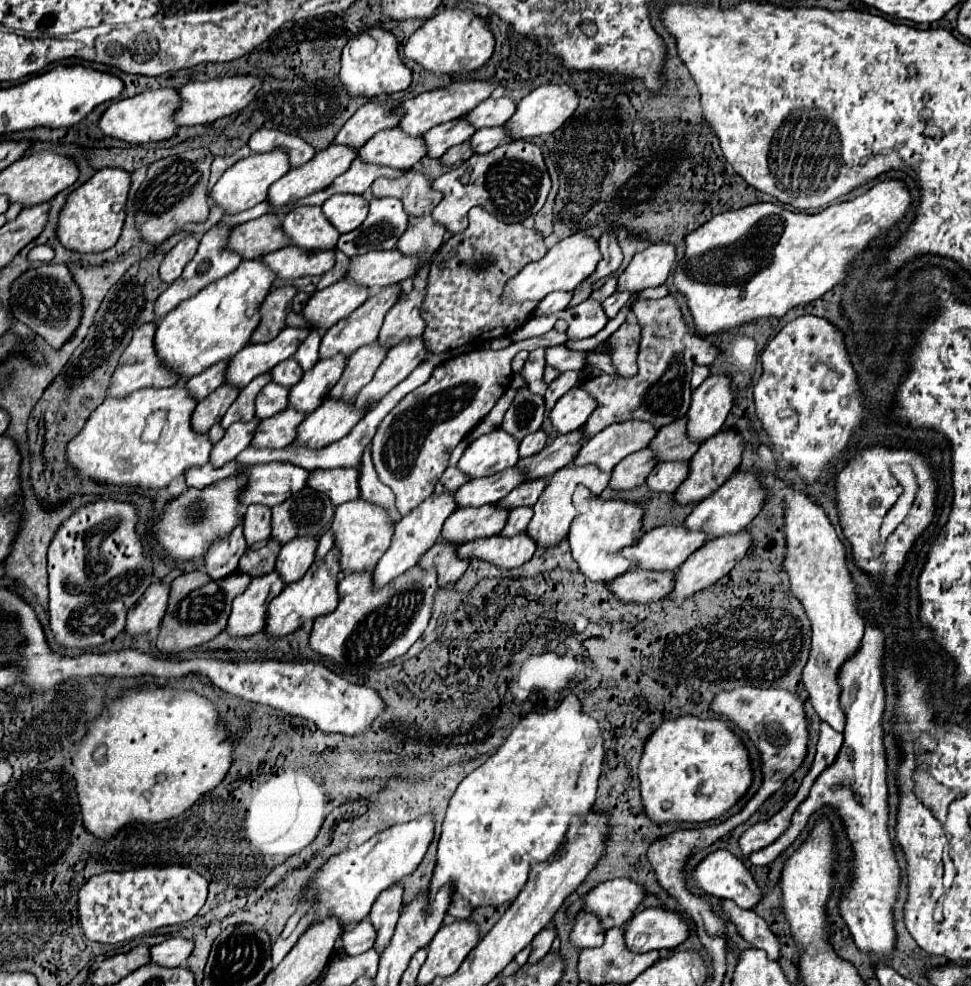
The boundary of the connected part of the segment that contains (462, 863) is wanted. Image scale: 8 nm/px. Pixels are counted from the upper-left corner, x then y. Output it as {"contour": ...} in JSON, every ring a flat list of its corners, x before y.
{"contour":[[567,695,559,707,547,713,529,713,523,717,505,743,479,769,469,773,451,797,441,827,429,897,435,897,443,887,451,887,451,903,459,897,469,901,471,907,497,907,513,901,525,887,531,865,543,863,563,849,571,819,587,819,593,811,603,755,599,725,579,709,575,695]]}

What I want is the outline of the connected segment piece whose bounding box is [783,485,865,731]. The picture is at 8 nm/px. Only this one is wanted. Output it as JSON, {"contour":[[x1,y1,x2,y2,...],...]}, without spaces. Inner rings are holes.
{"contour":[[785,485,785,541,787,551,783,557,783,571,787,571,791,581,791,593,803,605,813,631,809,661,803,667,803,685,809,693,815,713,827,721,835,731,843,731,845,715,839,707,839,685,837,671,847,657,851,657,863,637,863,617,857,613,857,595,853,577,847,569,845,545,837,537,833,523,821,505,813,503,803,491]]}

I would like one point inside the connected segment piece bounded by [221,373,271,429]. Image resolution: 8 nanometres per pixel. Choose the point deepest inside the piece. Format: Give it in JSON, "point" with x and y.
{"point":[242,409]}

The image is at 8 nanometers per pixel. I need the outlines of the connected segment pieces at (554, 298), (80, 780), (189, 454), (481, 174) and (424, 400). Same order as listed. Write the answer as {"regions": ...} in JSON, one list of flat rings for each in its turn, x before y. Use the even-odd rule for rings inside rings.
{"regions":[[[551,293,551,295,547,295,545,299,541,299,539,301,539,305,535,307,535,311,533,311,533,315,535,317,549,317,549,315,555,315,555,313,559,313,559,311,563,311,567,305,569,305,569,301,571,301,571,293]],[[127,690,119,701,101,713,101,717,89,727,89,733,83,737,81,745,71,751,71,773,77,781,83,825,89,833,109,839,119,831,119,827,133,821,159,823,177,817,189,809,199,795,209,793,221,783,231,765,231,751,233,747,225,739,225,731,217,725,215,707,205,697,193,691],[100,749,105,751,103,763,95,760,95,753]],[[175,385,167,389,143,389,125,399,105,399,87,419,83,431,67,443,67,467,83,479,101,485,129,485,141,489,165,489,175,477,183,477,191,467,209,463,211,443,207,435,197,435,191,429,191,413,197,401,189,397,187,387],[155,411,167,413,167,425,157,443,143,443,141,435,147,427,147,417]],[[511,141,495,147,485,155,473,155,463,161,463,165,437,177,431,187,443,193,441,203,433,209,431,217,443,225,449,233,459,233,467,227,467,211,473,205,483,207,493,217,499,217,503,223,521,223,527,217,535,215,551,189,551,179,543,163,541,149,531,141]],[[551,329,541,337,511,343,501,351,471,351,455,355,437,365,427,383,399,401,399,405,377,427,371,451,379,479,393,489,401,515,409,515,415,505,433,493,447,467,451,451,473,431,473,427,479,425,511,385,511,359,515,353,521,349,533,351,539,347,561,345,565,341,567,337,563,333]]]}

